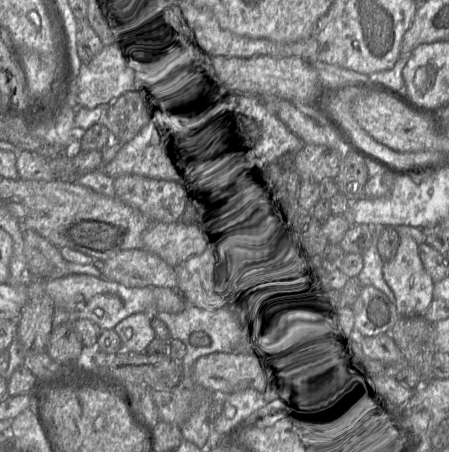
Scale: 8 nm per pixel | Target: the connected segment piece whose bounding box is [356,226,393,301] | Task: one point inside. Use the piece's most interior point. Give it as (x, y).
(371, 274)

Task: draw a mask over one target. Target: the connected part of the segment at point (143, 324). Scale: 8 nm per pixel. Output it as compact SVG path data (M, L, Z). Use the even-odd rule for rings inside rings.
M135 313L114 327L122 341L124 350L146 353L147 346L156 337L152 327L154 317L156 316L152 314Z

